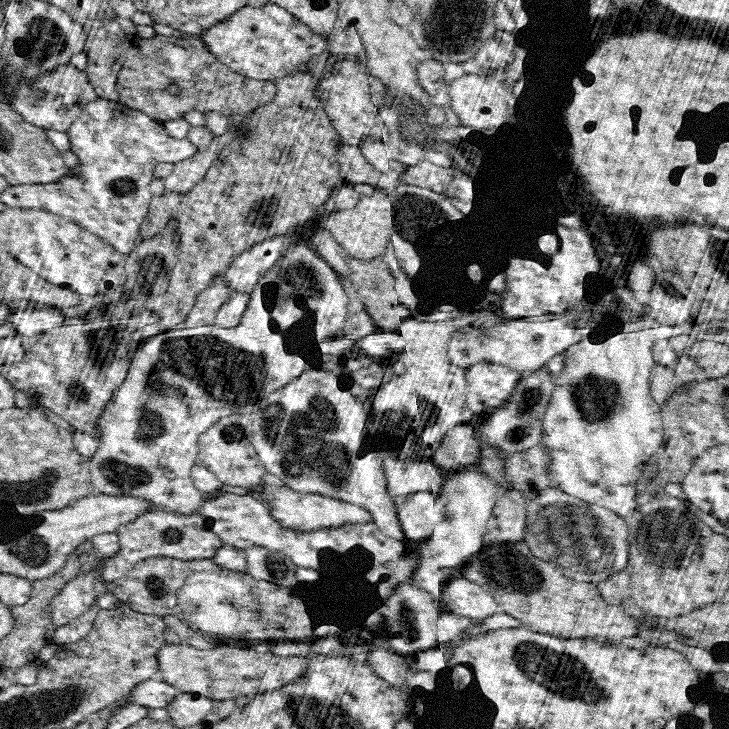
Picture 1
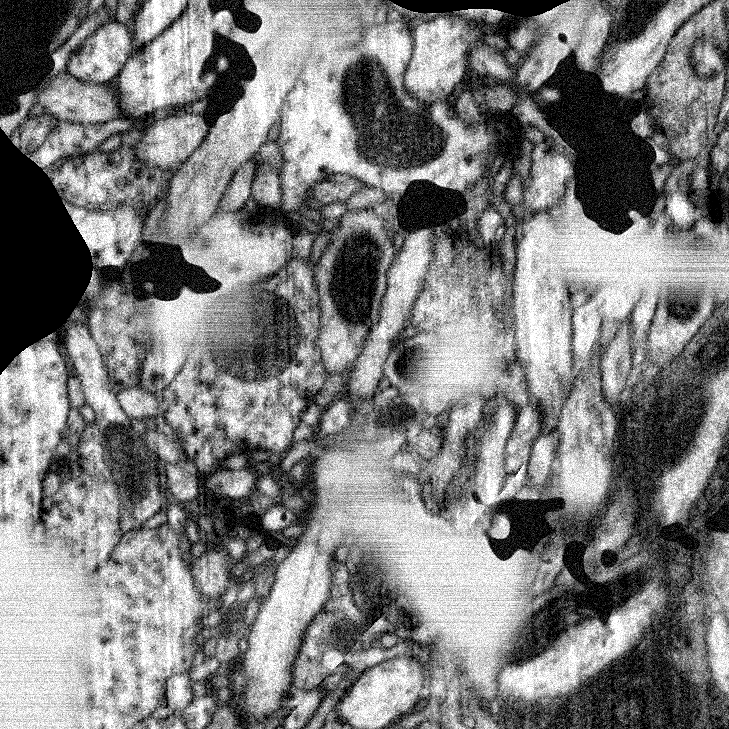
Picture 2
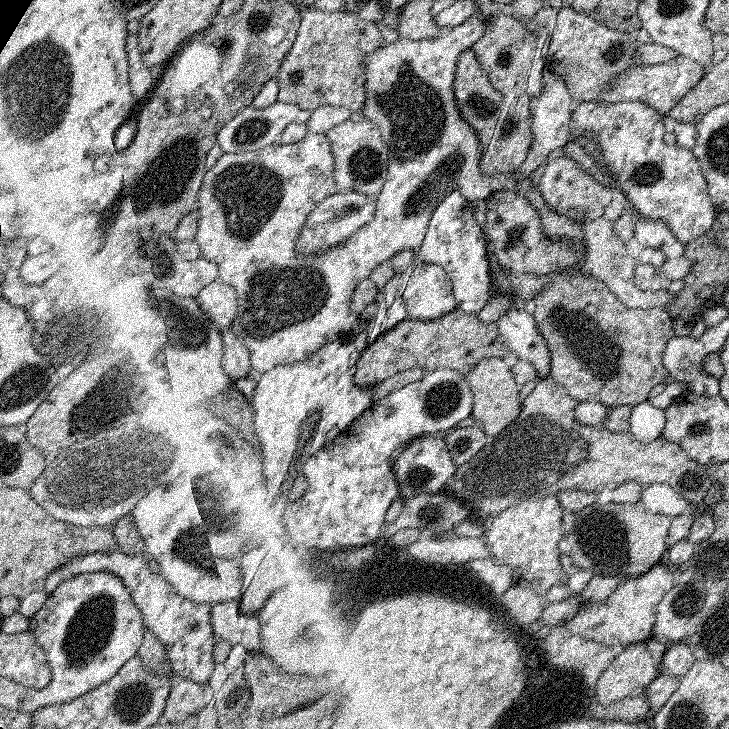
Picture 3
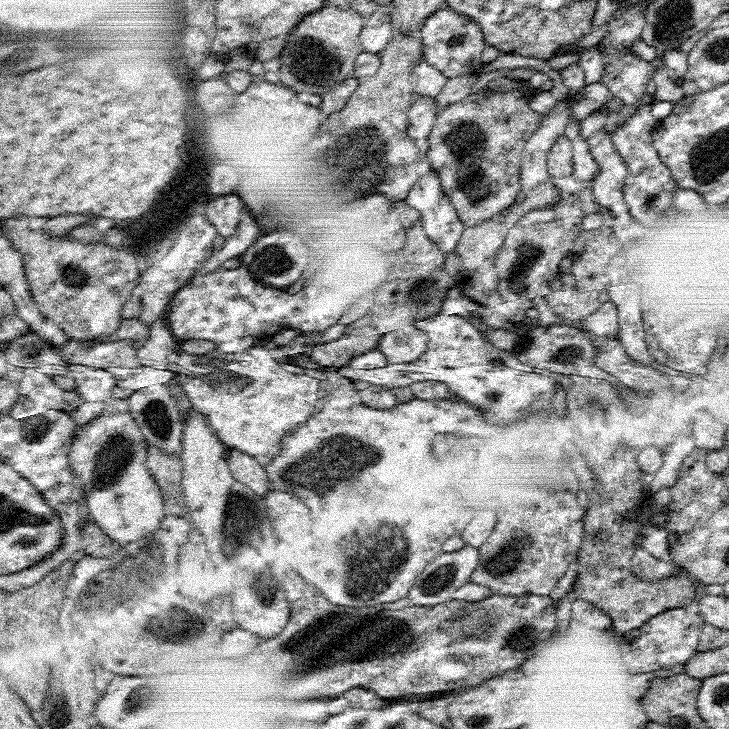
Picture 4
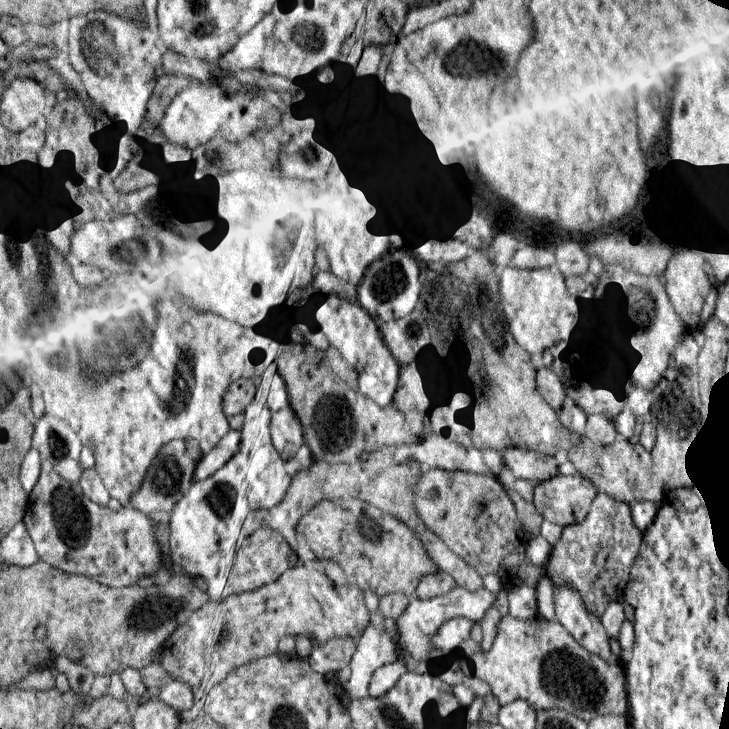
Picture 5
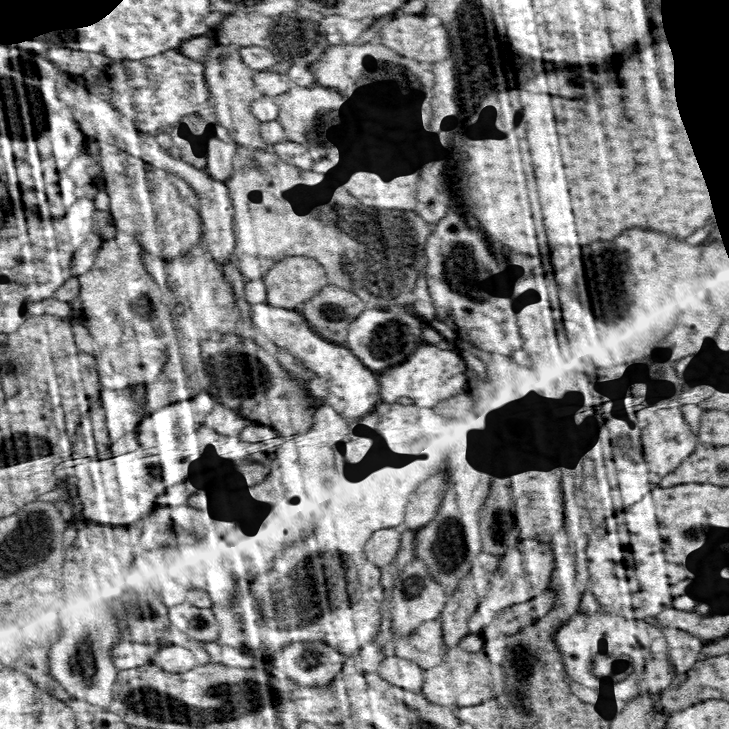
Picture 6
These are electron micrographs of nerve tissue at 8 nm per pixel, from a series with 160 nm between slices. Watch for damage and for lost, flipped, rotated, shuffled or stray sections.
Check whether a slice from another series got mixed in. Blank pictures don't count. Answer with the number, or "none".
2

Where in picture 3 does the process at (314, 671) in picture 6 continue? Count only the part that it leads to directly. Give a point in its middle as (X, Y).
(249, 204)

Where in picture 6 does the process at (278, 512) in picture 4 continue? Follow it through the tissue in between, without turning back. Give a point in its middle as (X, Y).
(384, 546)

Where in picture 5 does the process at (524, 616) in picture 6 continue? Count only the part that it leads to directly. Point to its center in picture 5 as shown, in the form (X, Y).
(167, 85)

